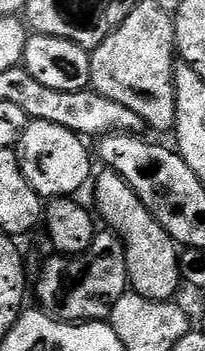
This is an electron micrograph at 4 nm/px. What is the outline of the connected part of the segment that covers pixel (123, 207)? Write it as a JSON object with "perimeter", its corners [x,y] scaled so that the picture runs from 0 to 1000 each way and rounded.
{"perimeter":[[[639,553],[605,558],[507,558],[488,570],[483,624],[512,627],[532,652],[561,655],[605,687],[605,732],[624,772],[624,806],[639,829],[693,849],[732,849],[766,860],[820,860],[844,852],[873,821],[883,709],[859,687],[810,667],[800,647],[761,630],[751,610],[693,587],[673,561]]]}

